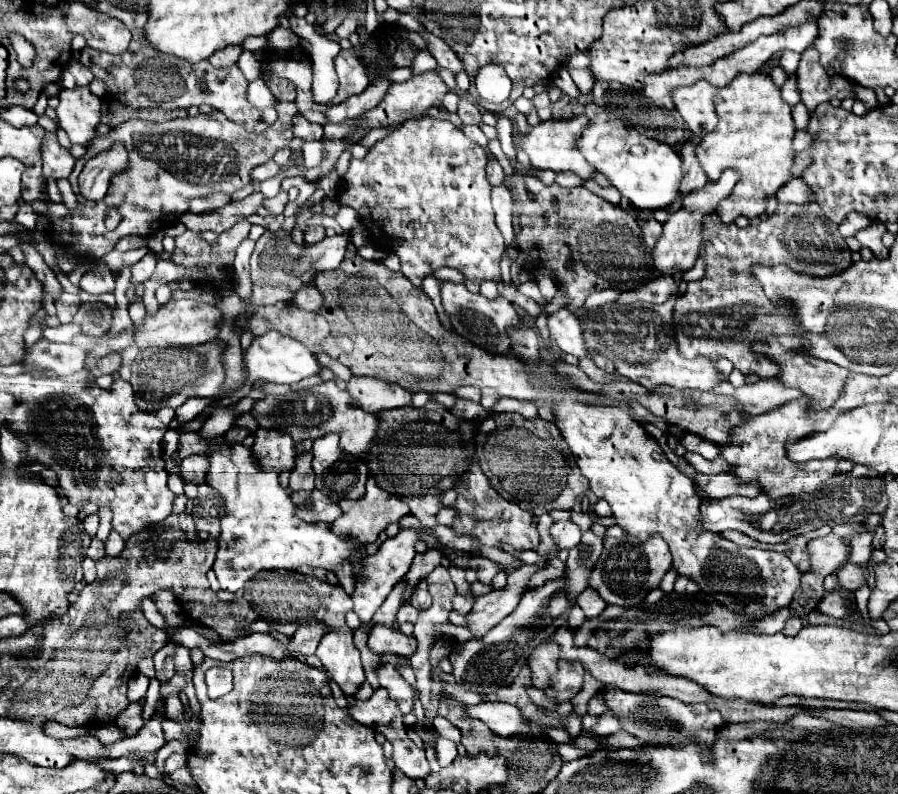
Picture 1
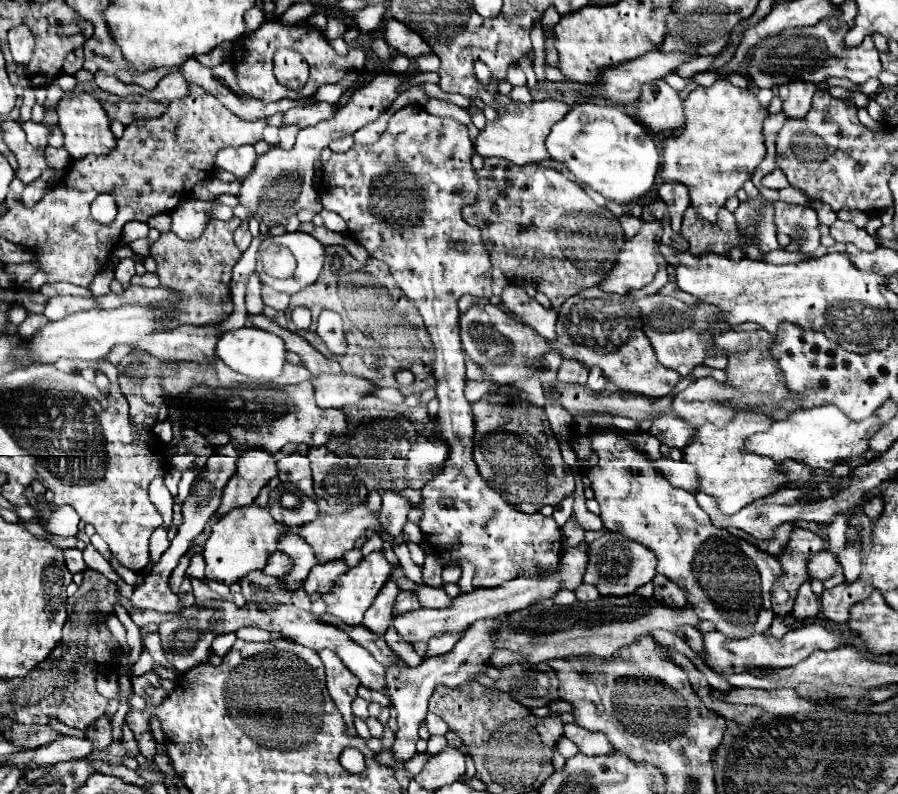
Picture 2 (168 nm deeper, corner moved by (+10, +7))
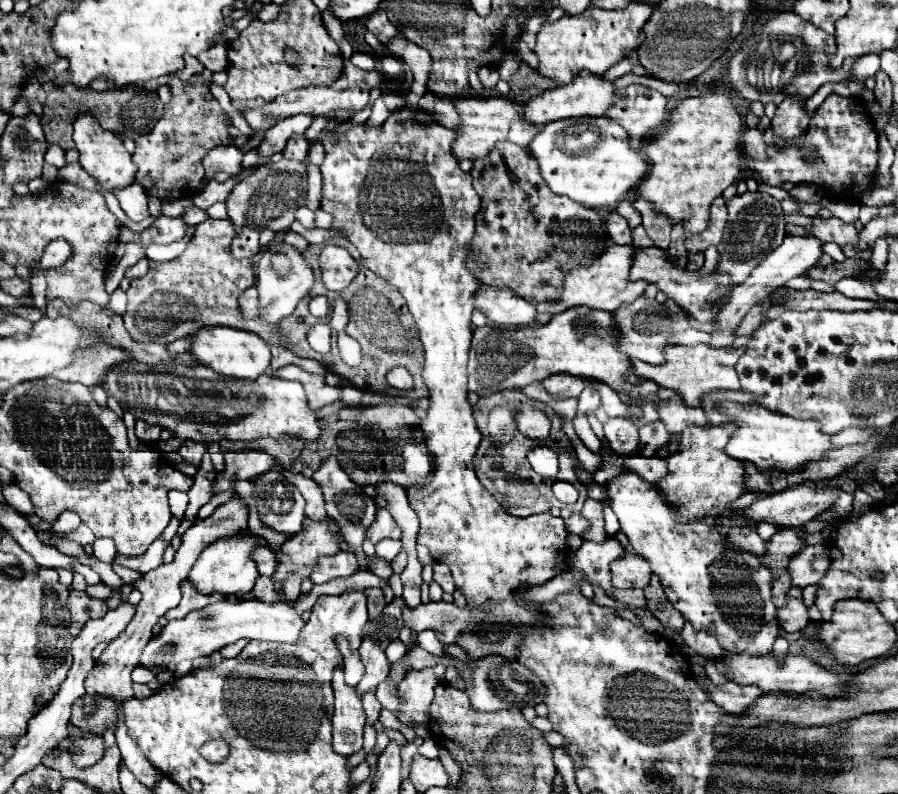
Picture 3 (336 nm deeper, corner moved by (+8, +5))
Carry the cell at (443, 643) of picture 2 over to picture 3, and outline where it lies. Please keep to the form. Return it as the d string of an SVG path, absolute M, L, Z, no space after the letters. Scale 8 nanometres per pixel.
M433 666L425 670L413 670L407 678L397 686L401 706L395 714L403 724L423 724L429 718L429 706L433 702L433 688L439 682L445 682L445 668Z

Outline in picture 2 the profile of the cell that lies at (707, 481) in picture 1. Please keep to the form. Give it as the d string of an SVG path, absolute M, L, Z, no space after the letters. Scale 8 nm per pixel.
M659 458L659 460L653 460L653 464L657 464L657 468L661 468L663 476L677 488L683 488L683 490L689 490L689 492L697 492L699 490L699 476L697 476L697 470L693 464L681 460L681 462L675 462L671 458Z

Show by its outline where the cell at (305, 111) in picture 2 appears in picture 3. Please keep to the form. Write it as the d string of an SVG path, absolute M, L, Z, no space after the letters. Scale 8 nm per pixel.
M295 116L295 118L285 118L283 122L277 122L271 130L265 132L265 138L263 142L257 146L257 152L267 158L267 156L273 156L277 152L281 152L287 144L287 140L293 136L293 134L303 134L309 126L311 126L313 118L311 116Z

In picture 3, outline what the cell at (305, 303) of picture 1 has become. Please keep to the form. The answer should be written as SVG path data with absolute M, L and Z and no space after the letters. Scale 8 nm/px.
M255 286L247 288L239 298L239 310L245 318L255 318L259 314L259 296Z

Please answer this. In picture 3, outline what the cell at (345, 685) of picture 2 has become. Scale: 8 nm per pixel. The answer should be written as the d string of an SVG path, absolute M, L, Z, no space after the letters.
M343 670L333 674L333 692L333 750L341 756L351 756L363 746L365 712L355 688L343 682Z

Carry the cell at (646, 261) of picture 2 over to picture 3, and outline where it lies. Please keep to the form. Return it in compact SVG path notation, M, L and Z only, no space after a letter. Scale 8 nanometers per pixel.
M615 244L607 246L605 252L591 266L573 268L565 278L563 292L553 302L537 304L537 310L549 312L551 316L555 316L555 314L561 314L567 308L575 308L575 306L587 306L591 310L615 312L619 306L631 304L647 288L647 282L627 282L627 274L629 274L631 262L633 262L633 252L635 252L635 248L631 248L631 246L615 246Z

